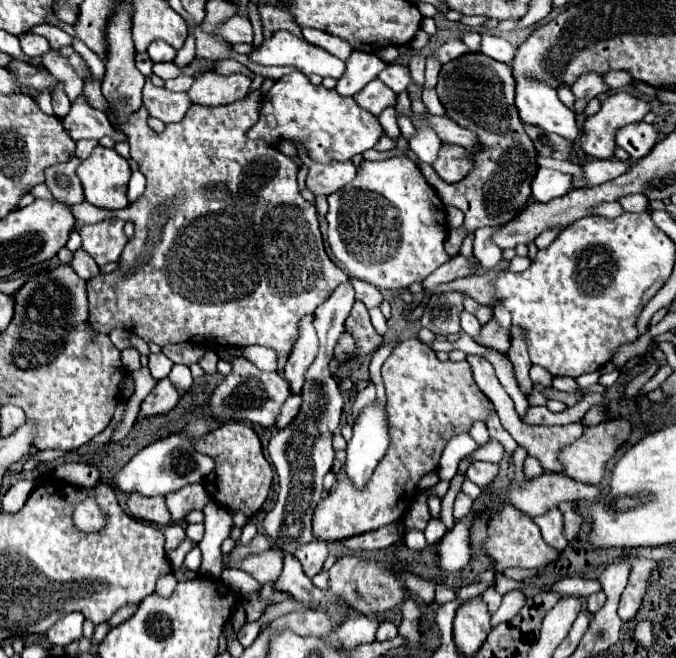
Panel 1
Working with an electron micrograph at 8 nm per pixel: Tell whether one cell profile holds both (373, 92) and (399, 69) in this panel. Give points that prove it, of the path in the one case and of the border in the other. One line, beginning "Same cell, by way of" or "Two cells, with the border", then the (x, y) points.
Two cells, with the border (377, 78), (381, 82), (383, 82), (383, 84), (386, 84), (389, 88), (391, 88), (391, 90), (395, 92), (395, 94), (398, 97)

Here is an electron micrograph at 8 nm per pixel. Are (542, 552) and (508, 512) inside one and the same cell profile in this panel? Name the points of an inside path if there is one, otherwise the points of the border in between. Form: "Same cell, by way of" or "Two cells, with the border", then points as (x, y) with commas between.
Same cell, by way of (541, 553)

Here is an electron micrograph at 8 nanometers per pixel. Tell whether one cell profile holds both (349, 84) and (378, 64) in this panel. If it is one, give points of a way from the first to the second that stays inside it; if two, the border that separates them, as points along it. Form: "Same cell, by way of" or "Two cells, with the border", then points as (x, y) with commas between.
Same cell, by way of (363, 75)

